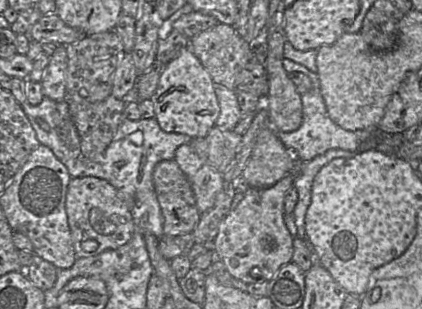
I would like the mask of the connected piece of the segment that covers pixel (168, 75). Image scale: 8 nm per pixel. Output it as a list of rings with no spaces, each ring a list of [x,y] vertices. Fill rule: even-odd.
[[[189,47],[182,48],[179,54],[166,64],[152,100],[154,118],[164,132],[185,134],[192,139],[206,136],[215,126],[220,114],[215,83]]]

